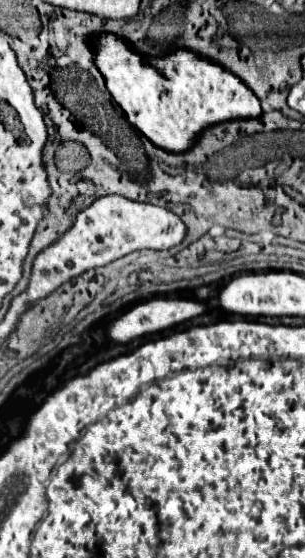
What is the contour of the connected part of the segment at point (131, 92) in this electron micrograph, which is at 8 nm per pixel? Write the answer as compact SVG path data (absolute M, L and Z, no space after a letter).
M101 35L101 39L89 39L89 49L93 51L95 67L103 75L105 85L115 103L127 115L127 121L161 149L175 153L185 151L193 145L193 139L197 139L197 135L213 123L221 123L225 119L253 119L261 115L257 95L247 85L243 85L237 75L185 47L165 57L143 57L127 39L119 35Z

